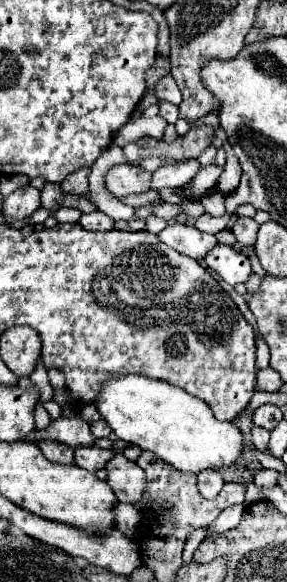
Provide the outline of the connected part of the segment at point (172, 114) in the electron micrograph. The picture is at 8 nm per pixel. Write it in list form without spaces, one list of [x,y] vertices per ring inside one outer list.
[[[160,102],[160,116],[169,124],[175,124],[179,119],[179,107],[170,102]]]

